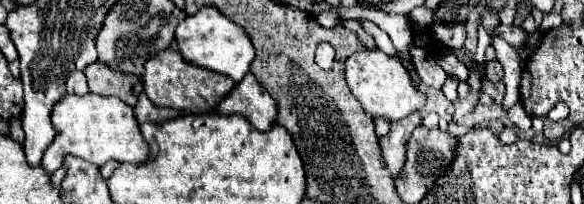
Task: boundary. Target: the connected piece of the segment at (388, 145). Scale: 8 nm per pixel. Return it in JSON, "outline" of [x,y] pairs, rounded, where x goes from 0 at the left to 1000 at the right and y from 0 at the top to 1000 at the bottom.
{"outline":[[[700,564],[697,583],[690,583],[690,603],[673,603],[663,672],[652,681],[652,740],[656,740],[656,779],[670,838],[670,858],[676,868],[687,819],[690,819],[690,760],[693,760],[693,701],[697,672],[704,662],[704,642],[721,603],[717,564]]]}

